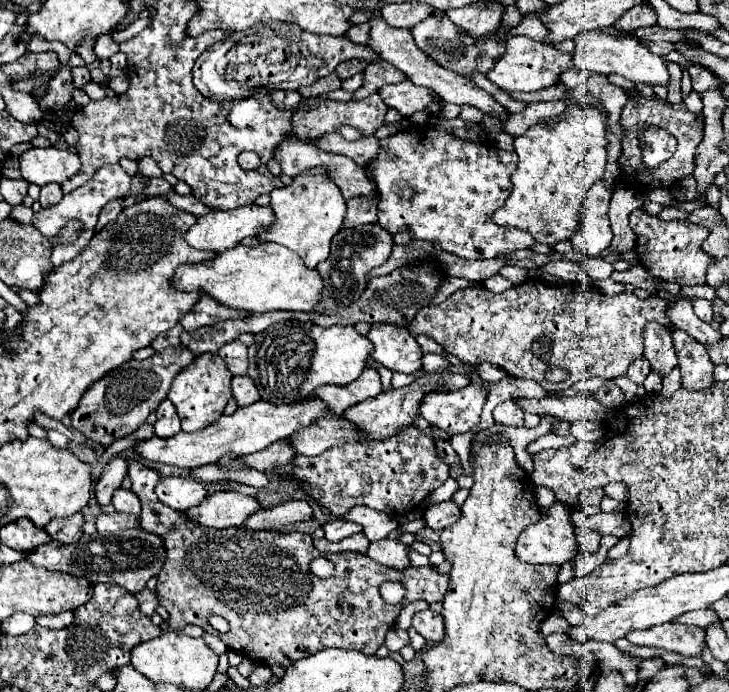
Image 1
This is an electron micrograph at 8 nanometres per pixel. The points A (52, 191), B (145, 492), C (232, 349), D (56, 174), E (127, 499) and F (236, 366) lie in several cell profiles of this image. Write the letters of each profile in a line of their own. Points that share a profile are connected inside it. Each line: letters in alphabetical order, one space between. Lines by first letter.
A
B
C F
D
E

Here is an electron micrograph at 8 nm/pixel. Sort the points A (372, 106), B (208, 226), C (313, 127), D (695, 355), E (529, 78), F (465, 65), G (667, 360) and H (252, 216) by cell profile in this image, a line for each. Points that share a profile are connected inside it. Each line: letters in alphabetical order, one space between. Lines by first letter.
A C
B H
D
E
F
G

